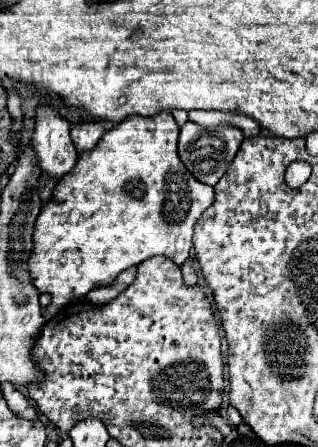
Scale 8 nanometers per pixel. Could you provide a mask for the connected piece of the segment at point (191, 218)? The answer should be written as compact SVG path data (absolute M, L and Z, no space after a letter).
M159 113L155 117L129 116L105 131L99 145L79 153L73 171L57 183L53 197L35 221L33 251L27 261L35 289L52 297L46 308L50 318L71 301L83 299L93 287L111 285L121 271L135 267L149 257L163 255L179 267L185 263L191 249L193 225L215 201L215 189L199 183L183 167L177 157L177 137L179 125L171 113Z

